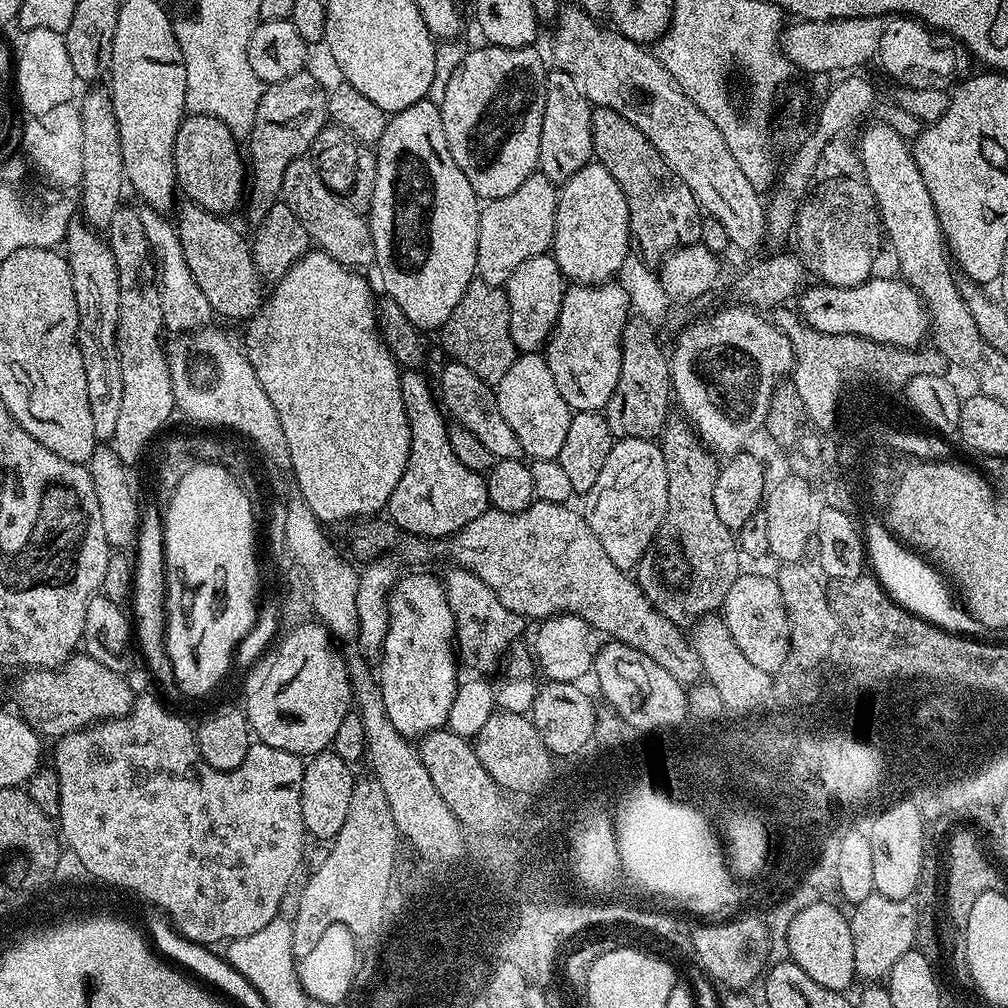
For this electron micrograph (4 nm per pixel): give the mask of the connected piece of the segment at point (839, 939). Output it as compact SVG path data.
M817 899L794 914L794 920L788 922L788 956L802 970L806 970L808 979L826 986L826 990L847 993L852 980L857 979L856 959L854 958L854 938L849 917L844 916L832 904Z

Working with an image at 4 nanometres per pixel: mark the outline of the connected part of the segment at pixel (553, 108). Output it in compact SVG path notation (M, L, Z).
M559 70L549 71L546 78L546 110L542 114L542 146L540 147L540 167L550 182L557 186L567 180L582 166L593 163L594 138L592 137L592 109L586 94L570 78L570 74Z

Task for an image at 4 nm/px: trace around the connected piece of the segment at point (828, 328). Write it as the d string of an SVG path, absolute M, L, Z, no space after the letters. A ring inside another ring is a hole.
M876 274L863 280L858 286L846 286L845 288L823 282L813 283L813 288L805 287L798 296L800 312L804 315L801 316L803 323L824 335L858 335L875 343L893 344L907 350L915 349L925 343L930 332L928 309L921 300L919 292L913 290L903 278L895 279L891 280L888 276Z

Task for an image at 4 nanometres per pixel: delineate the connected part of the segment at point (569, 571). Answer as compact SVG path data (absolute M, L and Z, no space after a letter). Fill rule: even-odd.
M536 500L521 512L503 512L489 507L487 512L478 514L474 522L466 522L466 526L462 526L462 530L458 530L453 536L429 538L405 535L403 539L404 560L412 564L408 566L424 566L427 565L424 564L427 560L432 560L435 556L449 556L455 567L465 568L467 572L482 578L482 582L486 582L486 586L490 586L490 590L498 594L502 606L506 606L506 610L510 610L515 616L529 616L533 622L541 622L560 613L577 615L597 633L605 632L605 637L621 640L626 646L646 654L646 658L654 658L654 662L658 662L662 670L674 674L680 684L691 686L701 679L704 666L693 650L689 637L680 633L683 632L681 625L670 622L670 618L666 618L648 601L635 579L625 569L610 562L594 530L590 530L583 515L577 509L575 512L568 504Z

